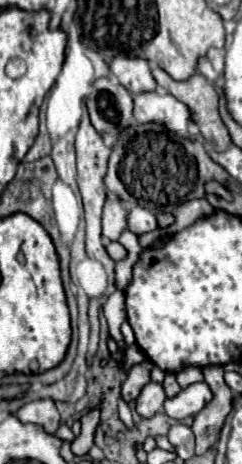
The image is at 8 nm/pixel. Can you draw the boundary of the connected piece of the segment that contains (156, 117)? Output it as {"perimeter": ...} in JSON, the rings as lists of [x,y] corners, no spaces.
{"perimeter":[[[143,91],[141,95],[133,95],[133,115],[139,123],[163,123],[169,131],[173,131],[175,135],[183,135],[183,137],[191,137],[197,139],[199,135],[189,133],[189,123],[191,123],[191,113],[189,109],[179,103],[173,95],[169,93],[159,93],[155,91]]]}

